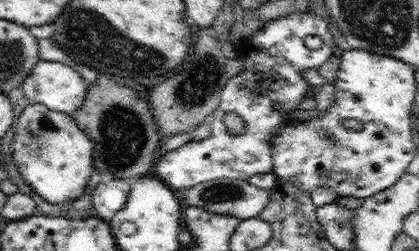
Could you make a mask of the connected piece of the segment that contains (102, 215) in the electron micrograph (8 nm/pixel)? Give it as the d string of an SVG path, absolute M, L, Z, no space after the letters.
M106 177L92 191L91 201L99 218L110 222L124 208L130 193L130 181Z

